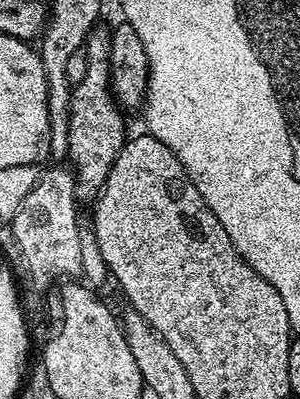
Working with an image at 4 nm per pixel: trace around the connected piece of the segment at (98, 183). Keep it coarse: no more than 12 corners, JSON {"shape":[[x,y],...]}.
{"shape":[[111,34],[86,39],[69,102],[78,200],[96,200],[127,142]]}

